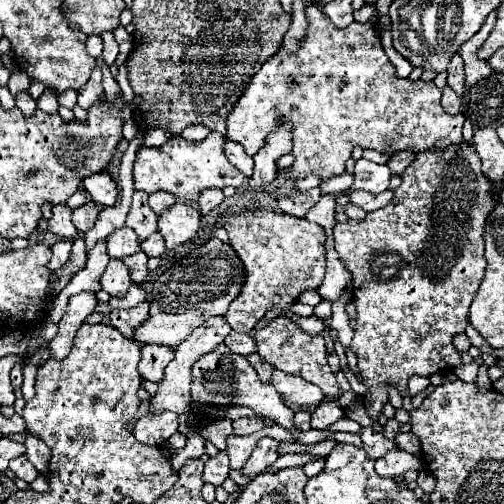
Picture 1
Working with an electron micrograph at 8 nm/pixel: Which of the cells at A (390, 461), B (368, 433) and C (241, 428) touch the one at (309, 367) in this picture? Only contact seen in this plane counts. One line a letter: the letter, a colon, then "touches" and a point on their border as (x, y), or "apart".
A: apart
B: apart
C: apart

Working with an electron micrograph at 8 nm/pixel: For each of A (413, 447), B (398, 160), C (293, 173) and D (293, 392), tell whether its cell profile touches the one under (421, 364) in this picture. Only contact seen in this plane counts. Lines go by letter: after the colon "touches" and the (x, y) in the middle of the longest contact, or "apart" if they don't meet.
A: apart
B: touches (410, 164)
C: touches (438, 148)
D: apart

